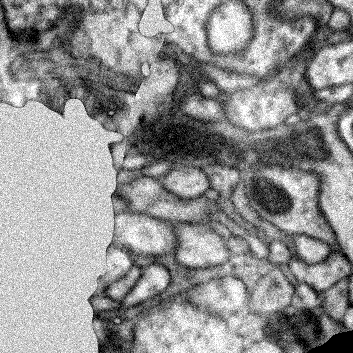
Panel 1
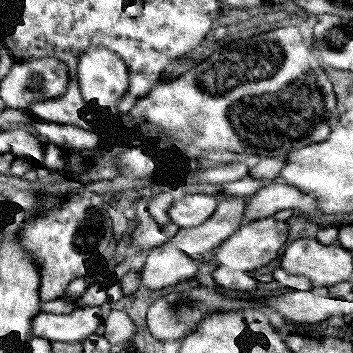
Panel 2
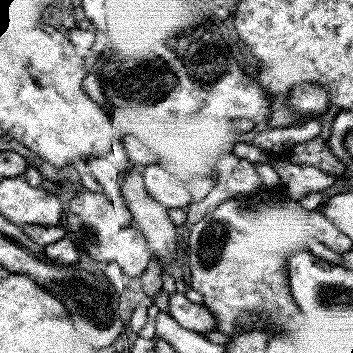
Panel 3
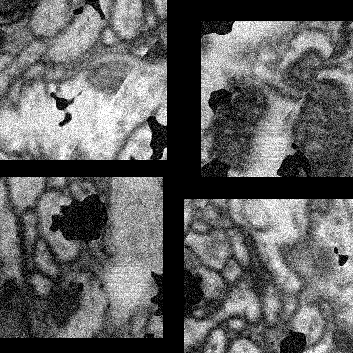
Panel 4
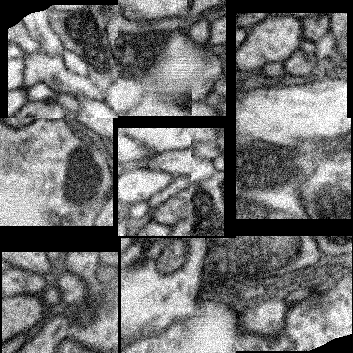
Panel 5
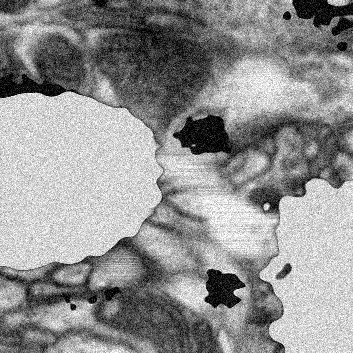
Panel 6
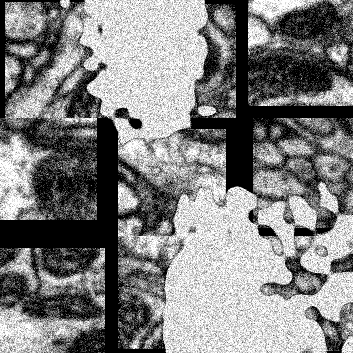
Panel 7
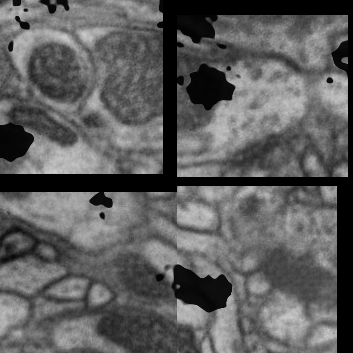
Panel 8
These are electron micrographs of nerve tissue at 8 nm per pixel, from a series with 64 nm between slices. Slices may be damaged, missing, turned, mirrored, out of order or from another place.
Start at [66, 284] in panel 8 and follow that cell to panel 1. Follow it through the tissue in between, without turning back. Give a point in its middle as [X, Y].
[117, 291]

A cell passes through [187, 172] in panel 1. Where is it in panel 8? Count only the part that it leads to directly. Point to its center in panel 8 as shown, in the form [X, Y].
[204, 217]

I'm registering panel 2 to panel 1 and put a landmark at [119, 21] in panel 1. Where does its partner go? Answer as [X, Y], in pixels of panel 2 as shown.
[180, 1]

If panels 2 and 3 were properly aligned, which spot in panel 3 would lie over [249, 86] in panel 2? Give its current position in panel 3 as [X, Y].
[168, 48]

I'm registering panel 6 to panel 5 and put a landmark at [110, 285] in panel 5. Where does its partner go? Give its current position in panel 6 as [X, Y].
[268, 133]

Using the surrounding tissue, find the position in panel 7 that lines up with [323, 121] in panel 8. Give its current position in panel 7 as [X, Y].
[169, 182]

